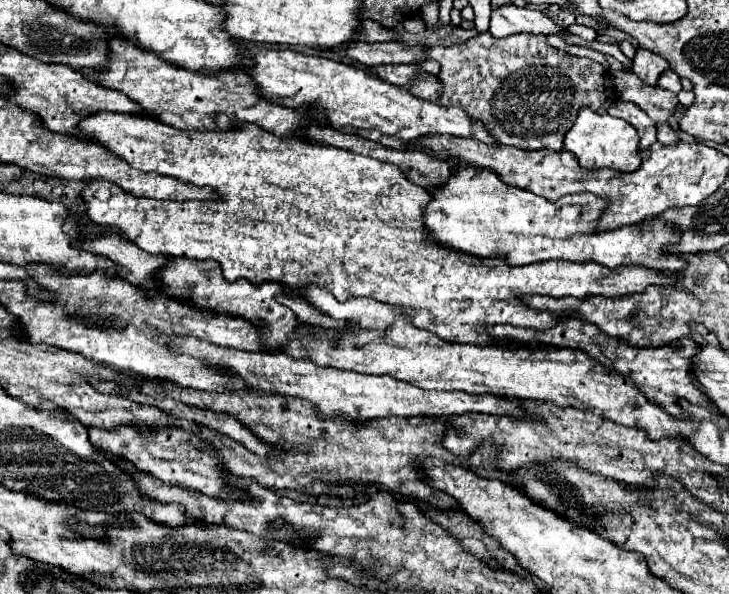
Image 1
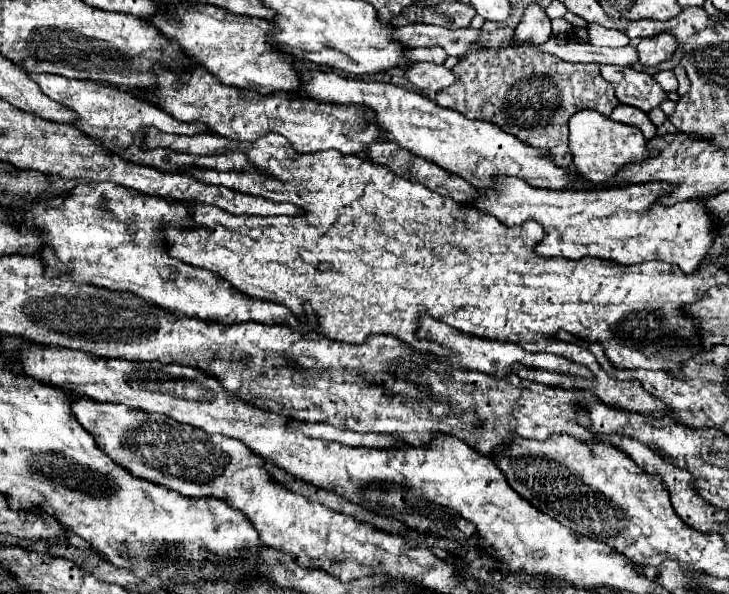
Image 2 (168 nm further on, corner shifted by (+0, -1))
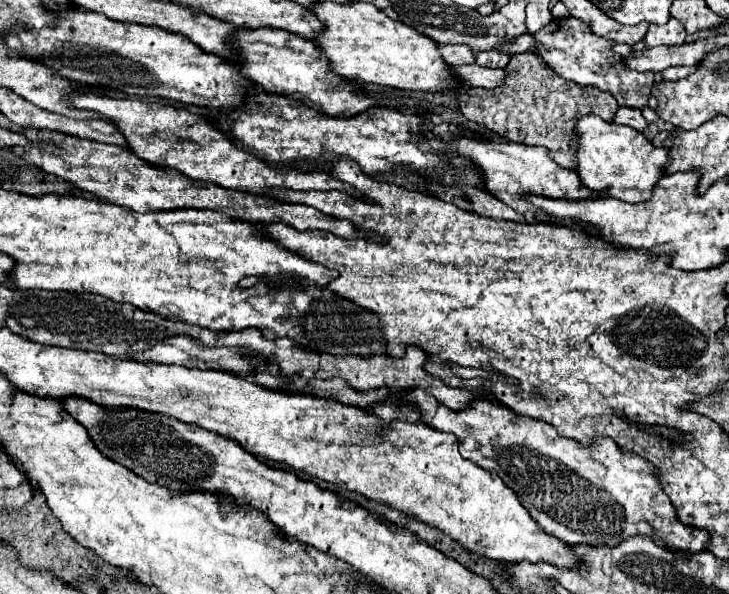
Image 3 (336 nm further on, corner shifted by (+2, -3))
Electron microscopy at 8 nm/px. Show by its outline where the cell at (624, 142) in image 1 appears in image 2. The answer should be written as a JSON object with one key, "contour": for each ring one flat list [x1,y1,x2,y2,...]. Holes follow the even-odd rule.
{"contour":[[593,109,579,111,569,119,569,147,573,153,573,165,583,179,591,181,593,185,607,185,611,177,625,165,637,163,649,157,649,147,641,131,633,125,623,125,613,119,601,117]]}

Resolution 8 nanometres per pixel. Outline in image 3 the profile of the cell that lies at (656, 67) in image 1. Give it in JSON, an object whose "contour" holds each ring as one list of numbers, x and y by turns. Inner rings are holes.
{"contour":[[673,17,665,23,665,25,649,25,649,31,645,35,645,47,657,47,657,45,681,45,685,41,685,29,683,25,679,25,679,21,675,21]]}

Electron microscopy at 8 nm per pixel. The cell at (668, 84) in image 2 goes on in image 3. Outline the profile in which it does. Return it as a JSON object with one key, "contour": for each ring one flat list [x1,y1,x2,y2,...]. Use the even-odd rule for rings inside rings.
{"contour":[[669,67,669,69,661,71,661,77,663,77,665,81,677,81,677,79,687,77,687,75,693,73,693,71,695,71,695,67,691,67,691,69,687,69,687,67]]}

